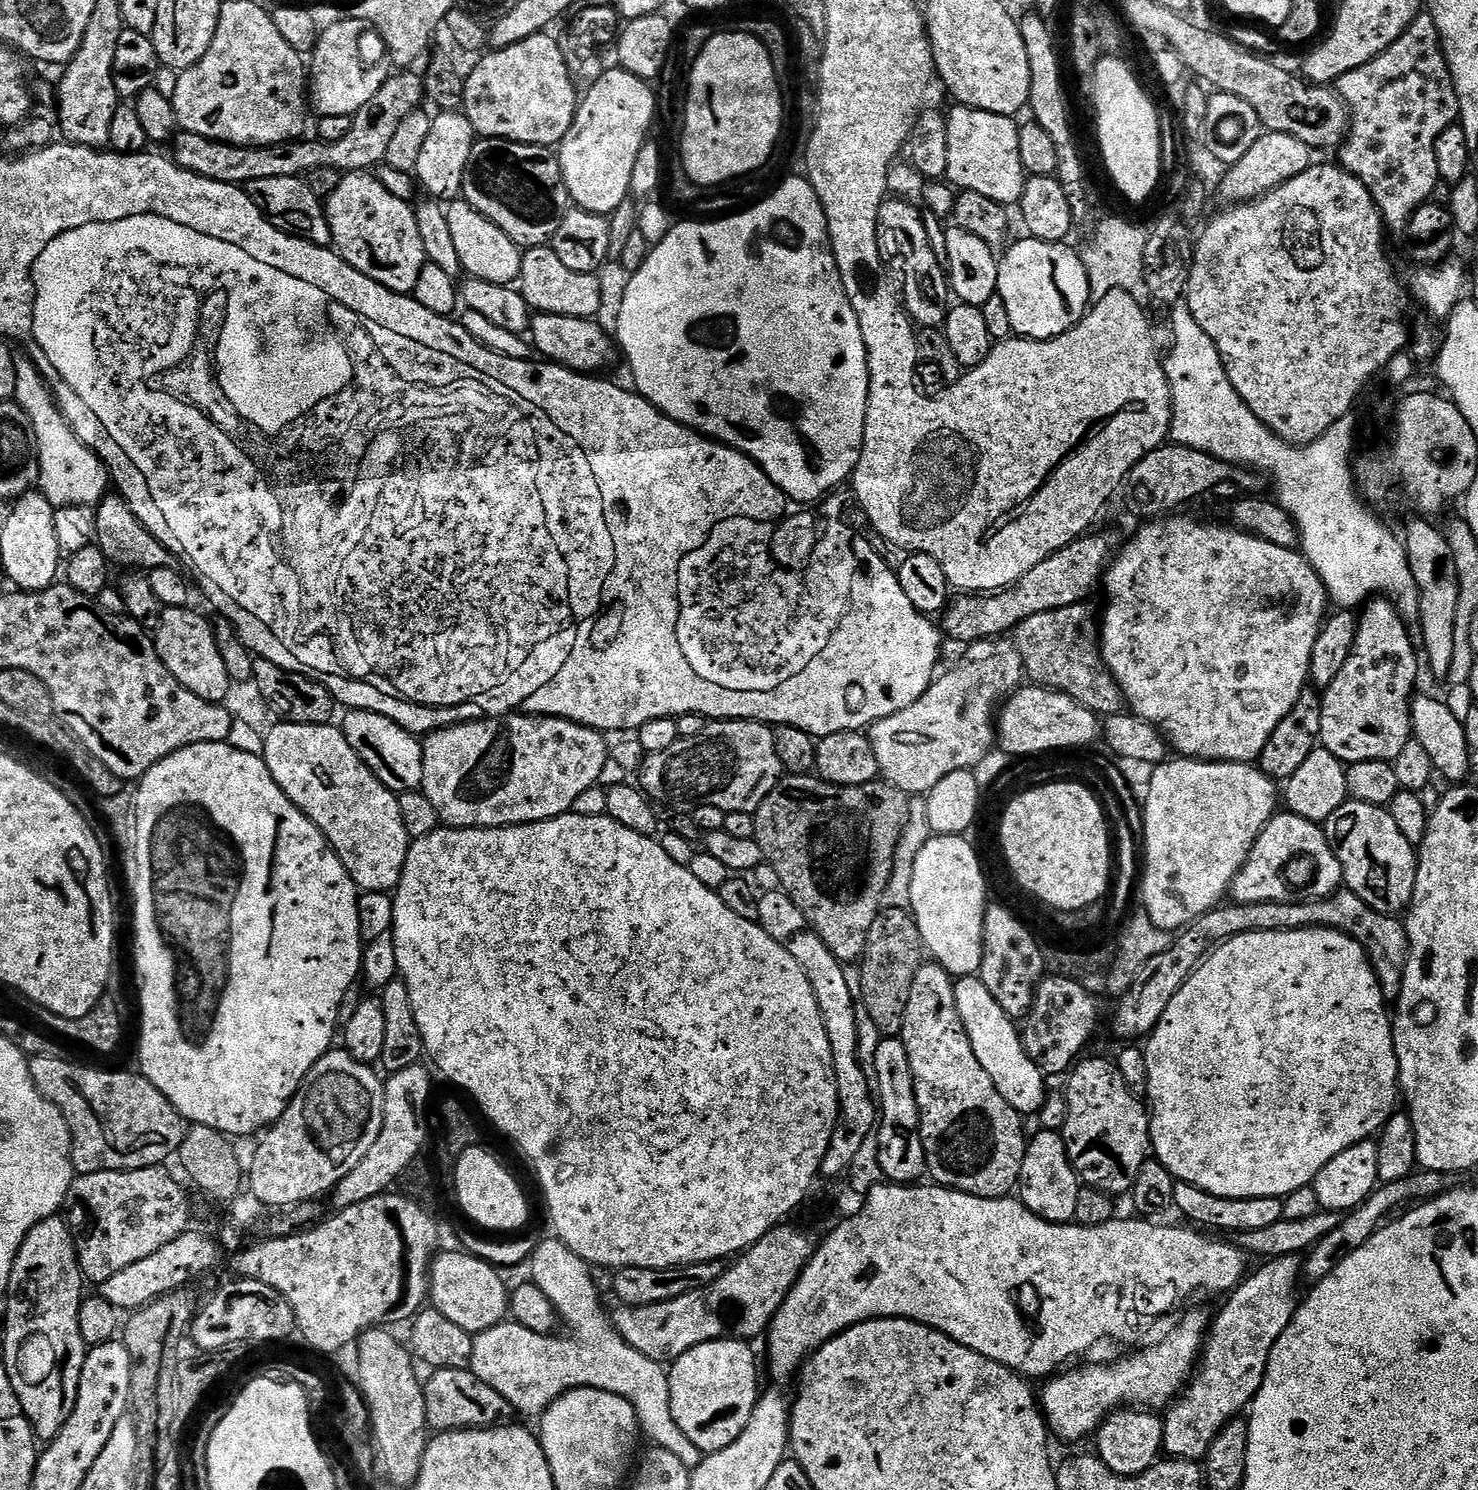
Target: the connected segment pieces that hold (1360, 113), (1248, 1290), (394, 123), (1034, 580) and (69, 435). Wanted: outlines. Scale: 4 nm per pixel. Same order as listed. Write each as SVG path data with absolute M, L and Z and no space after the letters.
M1417 16L1398 42L1366 66L1342 74L1334 88L1350 109L1350 139L1339 149L1339 167L1357 176L1370 190L1385 229L1403 233L1410 218L1433 199L1432 191L1441 183L1434 146L1438 134L1457 123L1460 115L1434 18Z
M1277 1256L1261 1264L1264 1265L1253 1274L1251 1271L1251 1274L1245 1275L1225 1299L1229 1300L1221 1306L1220 1313L1211 1317L1204 1346L1198 1357L1198 1367L1190 1383L1172 1401L1163 1417L1164 1452L1169 1457L1193 1462L1203 1461L1216 1435L1251 1405L1262 1386L1270 1354L1278 1338L1282 1338L1286 1326L1290 1326L1298 1307L1296 1287L1302 1284L1302 1260L1300 1256Z
M404 70L396 74L400 76L392 76L388 81L385 79L379 85L381 88L377 87L373 91L370 102L363 104L352 117L352 125L346 138L340 138L333 144L326 144L319 138L313 140L301 138L287 140L285 144L242 146L202 138L202 134L180 130L177 131L171 145L171 148L173 147L171 155L174 157L176 167L184 172L200 176L204 180L237 186L246 186L250 182L260 181L261 178L303 177L308 174L304 172L316 172L319 168L333 168L336 174L368 172L372 167L375 169L384 164L386 149L389 148L402 118L417 111L425 103L424 81L414 73L412 70Z
M1095 532L1081 536L1079 540L1070 542L1061 552L1055 552L1050 558L1038 562L1038 566L1034 566L1034 570L1027 572L1011 588L997 591L997 596L980 596L981 594L957 595L957 600L955 597L942 613L942 619L944 619L944 624L942 623L943 635L947 639L949 636L952 640L961 640L961 645L967 646L975 644L977 640L1003 637L1005 634L1011 633L1022 622L1026 622L1026 618L1030 618L1034 614L1042 614L1046 610L1056 610L1062 606L1074 606L1075 604L1085 603L1089 599L1087 596L1095 588L1097 591L1101 587L1104 573L1108 570L1108 565L1116 559L1116 553L1122 547L1122 539L1120 540L1118 533Z
M21 354L15 357L15 362L17 388L14 400L30 418L35 432L36 449L39 454L39 491L56 508L62 505L98 504L110 488L111 476L108 468L70 430L56 406L56 397L52 395L49 381L40 377L35 362L27 360Z

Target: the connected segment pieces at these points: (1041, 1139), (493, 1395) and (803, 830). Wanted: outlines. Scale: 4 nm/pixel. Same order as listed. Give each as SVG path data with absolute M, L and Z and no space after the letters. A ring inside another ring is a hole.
M1059 1131L1040 1132L1028 1140L1018 1185L1020 1203L1025 1204L1034 1214L1038 1214L1038 1218L1048 1220L1052 1224L1071 1224L1076 1218L1074 1210L1078 1206L1081 1187L1080 1177L1072 1169L1063 1135Z
M437 1368L429 1380L423 1381L424 1402L426 1404L426 1422L433 1433L458 1432L461 1428L490 1428L497 1422L513 1415L514 1409L494 1390L486 1386L468 1368L446 1370Z
M788 774L776 783L774 790L770 790L770 794L766 794L766 798L754 813L756 817L756 834L754 838L758 842L758 846L762 846L762 854L765 861L769 865L772 863L772 868L776 871L777 878L780 879L779 887L787 892L790 899L804 911L804 917L808 919L812 931L818 934L818 938L822 938L822 942L826 942L830 954L834 954L834 958L838 958L842 962L849 962L848 960L856 962L864 955L868 931L874 922L877 912L881 911L882 905L880 899L886 890L886 882L890 880L890 874L894 868L894 850L898 848L898 838L902 838L902 830L908 821L909 799L909 793L896 788L880 778L871 780L865 784L859 784L858 786L842 786L841 784L831 784L825 780L821 780L815 774ZM795 860L808 861L805 864L798 865L796 868L797 876L792 877L792 863Z

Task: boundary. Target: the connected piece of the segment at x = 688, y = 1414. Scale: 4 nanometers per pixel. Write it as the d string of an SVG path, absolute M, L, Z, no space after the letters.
M711 1340L671 1361L668 1381L672 1417L678 1422L678 1430L682 1430L702 1454L730 1446L730 1442L746 1430L746 1422L750 1422L750 1414L754 1414L762 1385L756 1381L756 1356L752 1347L747 1340Z

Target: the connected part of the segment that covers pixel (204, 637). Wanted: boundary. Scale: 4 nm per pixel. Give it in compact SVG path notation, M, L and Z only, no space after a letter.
M164 608L160 614L160 624L154 631L156 652L160 661L178 678L190 694L198 694L211 704L223 704L226 692L230 690L233 680L227 676L225 663L218 652L215 642L215 630L210 620L187 608Z

